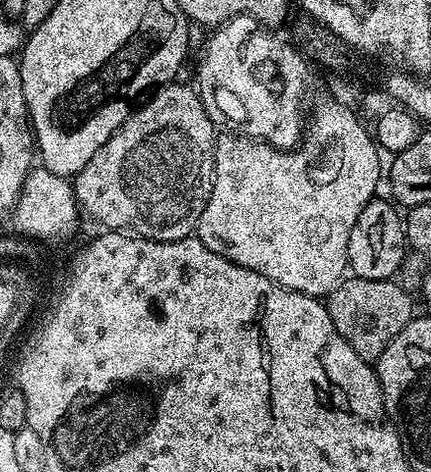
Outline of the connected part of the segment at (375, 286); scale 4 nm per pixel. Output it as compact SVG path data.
M355 276L345 277L340 285L327 295L326 305L330 320L334 320L334 328L362 356L365 362L375 363L377 358L386 352L386 344L406 328L414 317L412 298L399 286L396 280L366 280Z

